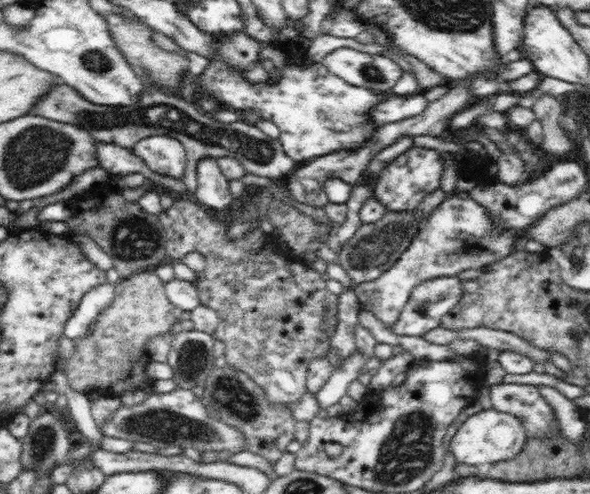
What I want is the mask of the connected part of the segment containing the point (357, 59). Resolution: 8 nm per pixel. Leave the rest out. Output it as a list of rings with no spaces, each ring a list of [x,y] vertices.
[[[342,47],[333,50],[322,61],[333,75],[355,87],[364,87],[377,93],[388,93],[401,79],[401,67],[379,54],[369,54]]]

